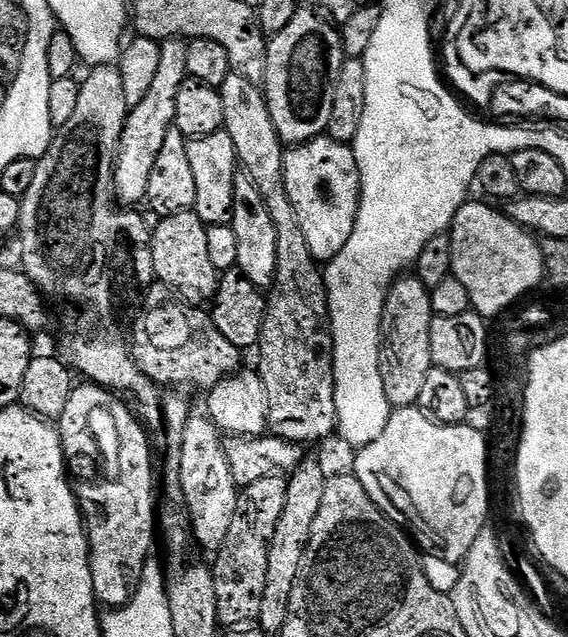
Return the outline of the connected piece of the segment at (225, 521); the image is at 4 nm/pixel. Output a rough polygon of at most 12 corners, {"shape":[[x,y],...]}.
{"shape":[[188,421],[180,481],[193,538],[217,553],[240,490],[223,432]]}

